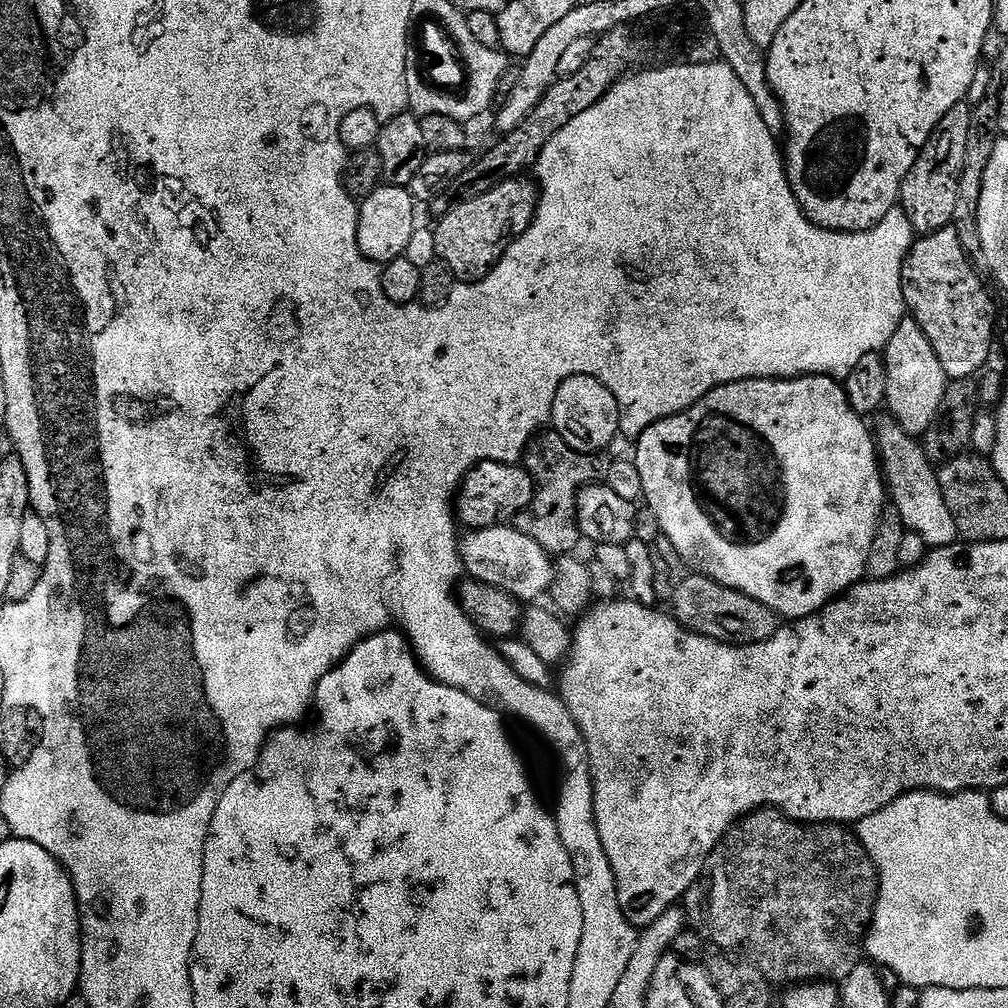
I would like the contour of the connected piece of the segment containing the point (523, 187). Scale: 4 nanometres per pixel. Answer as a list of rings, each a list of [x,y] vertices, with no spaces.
[[[531,179],[504,180],[494,190],[482,194],[482,198],[453,203],[439,217],[440,225],[434,228],[436,255],[439,263],[457,281],[483,280],[497,264],[500,256],[531,226],[536,216],[538,188]]]

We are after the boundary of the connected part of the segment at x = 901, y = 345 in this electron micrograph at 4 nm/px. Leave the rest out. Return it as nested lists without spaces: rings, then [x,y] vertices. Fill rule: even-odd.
[[[911,318],[900,321],[894,330],[890,342],[882,350],[884,357],[884,381],[886,382],[886,408],[889,408],[891,419],[899,424],[907,436],[923,437],[924,431],[934,422],[938,406],[950,383],[944,375],[926,334],[918,322]]]

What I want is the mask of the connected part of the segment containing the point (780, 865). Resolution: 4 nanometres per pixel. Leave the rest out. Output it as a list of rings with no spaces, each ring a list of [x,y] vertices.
[[[762,808],[759,812],[751,812],[743,820],[737,820],[729,828],[702,865],[702,884],[703,880],[704,892],[708,895],[708,909],[705,910],[704,916],[708,919],[709,938],[720,947],[717,949],[721,953],[748,961],[769,984],[795,986],[801,982],[842,982],[850,974],[850,970],[854,970],[854,966],[861,963],[862,945],[872,923],[872,911],[876,909],[876,895],[880,893],[880,878],[871,858],[856,839],[855,831],[838,824],[801,824],[774,808]]]

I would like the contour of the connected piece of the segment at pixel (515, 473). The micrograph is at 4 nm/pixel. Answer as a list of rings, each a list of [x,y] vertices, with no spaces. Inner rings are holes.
[[[487,460],[471,468],[460,481],[454,496],[454,515],[465,529],[498,527],[515,521],[522,510],[534,502],[534,479],[526,469],[516,464],[499,464]]]

